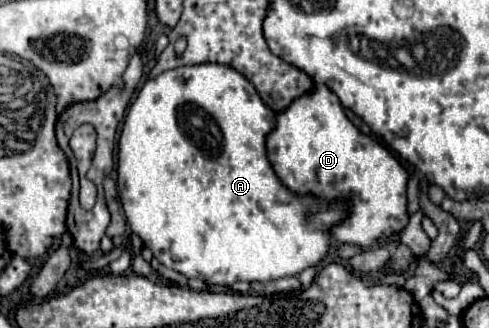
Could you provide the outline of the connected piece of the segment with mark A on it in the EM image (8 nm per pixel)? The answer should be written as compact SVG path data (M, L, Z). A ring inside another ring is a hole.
M223 64L181 66L175 70L163 72L155 80L147 80L147 84L141 88L137 100L131 104L131 108L127 112L125 126L123 126L123 132L119 138L117 190L119 190L119 198L123 204L129 228L133 230L133 234L137 234L143 240L143 244L153 252L153 256L163 266L167 266L187 278L199 278L199 280L203 280L207 284L215 284L215 286L229 286L239 280L269 282L269 280L277 280L277 278L285 278L285 276L295 276L309 266L317 266L327 256L327 250L331 244L331 230L333 230L333 226L341 224L347 218L349 206L343 200L325 204L323 200L319 200L311 194L297 194L297 192L289 190L277 178L271 162L267 160L267 148L265 148L267 134L275 128L275 124L277 124L277 114L263 104L257 90L253 88L253 84L243 74L239 74L237 70L233 70L229 66L223 66Z

